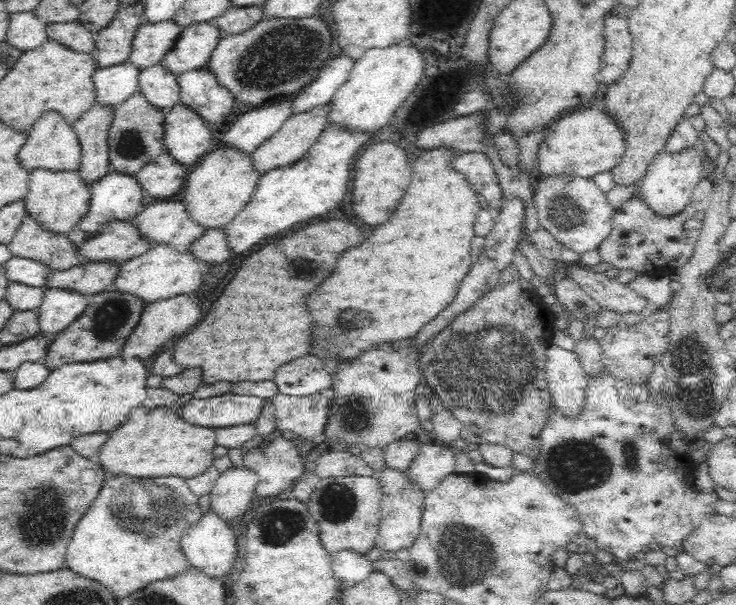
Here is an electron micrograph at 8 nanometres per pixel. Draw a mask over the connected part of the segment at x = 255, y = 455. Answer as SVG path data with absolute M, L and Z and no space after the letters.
M280 436L273 441L265 439L244 455L244 465L258 473L256 494L270 496L281 493L303 479L302 452L291 440Z

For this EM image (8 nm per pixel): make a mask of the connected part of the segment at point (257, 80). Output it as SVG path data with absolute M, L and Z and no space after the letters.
M274 17L264 19L244 32L225 36L218 42L212 58L208 61L208 69L216 75L218 83L230 89L234 95L236 104L261 107L262 105L278 102L281 96L292 94L296 90L311 83L330 60L330 48L332 48L332 32L322 18L286 18Z

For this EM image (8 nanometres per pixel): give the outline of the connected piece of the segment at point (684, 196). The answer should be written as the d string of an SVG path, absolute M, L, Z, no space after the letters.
M698 143L684 147L678 152L666 151L662 148L651 160L639 186L637 195L640 196L657 214L661 216L676 216L690 203L694 188L702 180L705 152Z

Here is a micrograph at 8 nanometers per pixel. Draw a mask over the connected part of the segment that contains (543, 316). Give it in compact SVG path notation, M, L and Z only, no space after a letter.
M514 263L499 272L493 289L478 297L471 308L458 314L436 336L420 348L420 365L423 382L429 393L442 399L442 403L462 423L460 438L468 443L499 444L536 460L541 452L539 432L546 424L552 395L545 371L545 350L551 344L555 315L536 292L520 287L520 273Z

